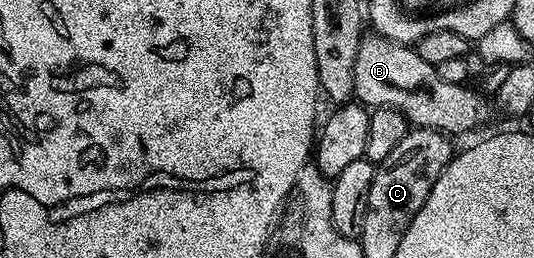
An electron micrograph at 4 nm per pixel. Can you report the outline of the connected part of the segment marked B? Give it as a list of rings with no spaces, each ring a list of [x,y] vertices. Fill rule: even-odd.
[[[377,34],[363,35],[354,67],[354,96],[367,109],[395,108],[397,112],[406,115],[407,121],[414,128],[431,128],[437,132],[445,132],[451,138],[457,138],[461,132],[470,132],[477,124],[484,123],[490,116],[490,108],[492,112],[491,101],[487,97],[486,101],[476,89],[470,87],[466,84],[444,82],[437,67],[424,62],[424,58],[420,58],[420,54],[413,47],[397,44],[396,41]]]

